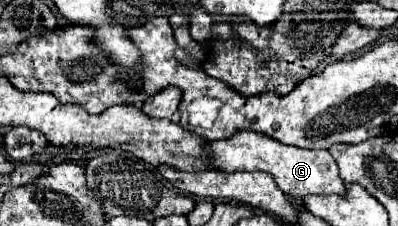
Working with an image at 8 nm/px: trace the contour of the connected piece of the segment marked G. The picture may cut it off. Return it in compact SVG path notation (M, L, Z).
M238 131L238 135L232 135L228 139L212 141L206 145L206 153L210 157L208 165L212 169L234 173L234 171L264 171L270 173L276 181L276 185L296 197L302 199L310 193L344 193L344 183L338 177L338 165L332 159L328 151L320 149L300 149L292 145L284 145L268 135L260 135L256 131Z

